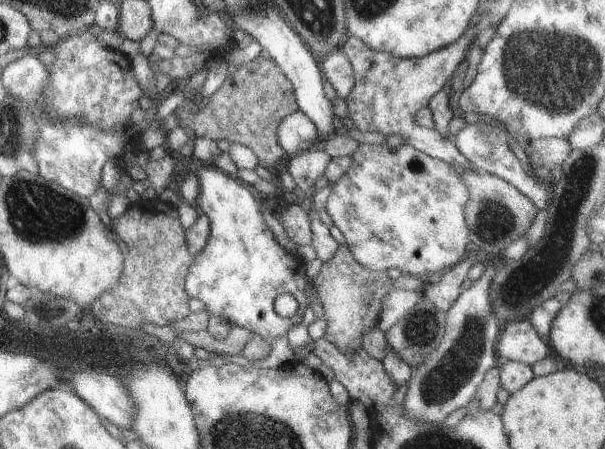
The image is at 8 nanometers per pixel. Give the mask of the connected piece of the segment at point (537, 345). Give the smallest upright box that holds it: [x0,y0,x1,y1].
[496,318,549,366]

